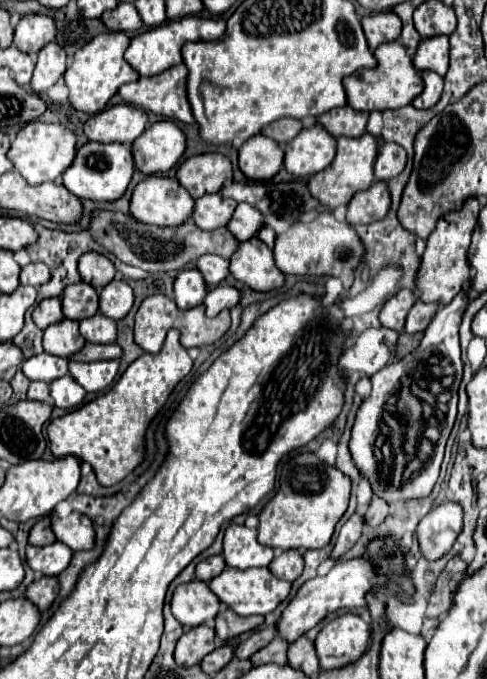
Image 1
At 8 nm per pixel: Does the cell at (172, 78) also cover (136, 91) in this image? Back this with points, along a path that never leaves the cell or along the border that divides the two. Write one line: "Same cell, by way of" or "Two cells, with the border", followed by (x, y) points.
Same cell, by way of (154, 94)

